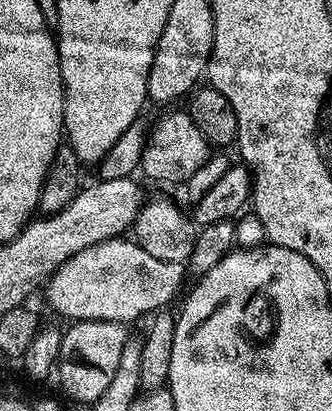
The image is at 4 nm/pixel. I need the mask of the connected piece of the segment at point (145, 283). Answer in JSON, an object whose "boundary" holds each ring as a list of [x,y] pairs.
{"boundary":[[[118,237],[91,245],[83,249],[83,253],[75,253],[75,257],[63,261],[63,265],[59,265],[59,269],[44,284],[43,292],[50,309],[69,319],[65,321],[94,319],[129,325],[140,315],[148,316],[168,308],[168,303],[177,294],[182,294],[186,286],[185,275],[185,263],[151,257],[132,238]]]}

